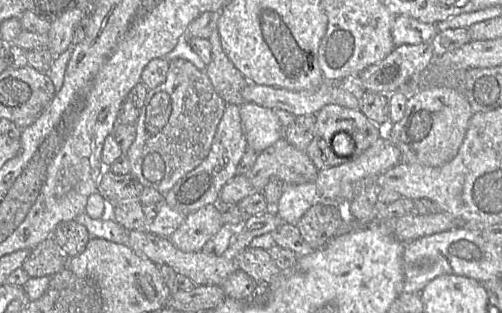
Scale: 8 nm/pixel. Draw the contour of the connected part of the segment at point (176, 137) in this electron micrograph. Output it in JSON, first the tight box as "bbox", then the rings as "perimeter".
{"bbox":[126,59,226,195],"perimeter":[[[185,59],[170,61],[166,80],[148,90],[135,123],[136,137],[126,153],[130,162],[130,173],[135,175],[144,187],[153,188],[165,195],[182,177],[207,157],[226,106],[226,102],[214,89],[205,70],[198,69]]]}

